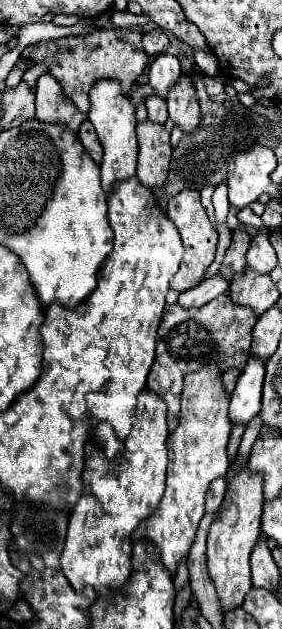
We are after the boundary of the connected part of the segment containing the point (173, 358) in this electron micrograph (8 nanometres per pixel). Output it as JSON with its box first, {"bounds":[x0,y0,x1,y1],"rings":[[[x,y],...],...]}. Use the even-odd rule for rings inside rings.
{"bounds":[147,294,257,432],"rings":[[[221,294],[209,304],[201,308],[181,308],[179,304],[173,304],[159,326],[157,336],[157,354],[155,362],[151,366],[151,372],[147,376],[147,390],[153,390],[161,396],[161,400],[167,404],[167,426],[169,432],[173,432],[179,424],[179,400],[183,390],[183,378],[191,372],[197,372],[205,362],[213,362],[219,366],[221,372],[227,372],[231,368],[237,368],[239,372],[245,368],[249,360],[249,346],[251,346],[251,330],[257,322],[257,316],[251,312],[251,308],[237,306],[229,300],[229,296]],[[179,324],[191,324],[185,334],[177,332]]]}

